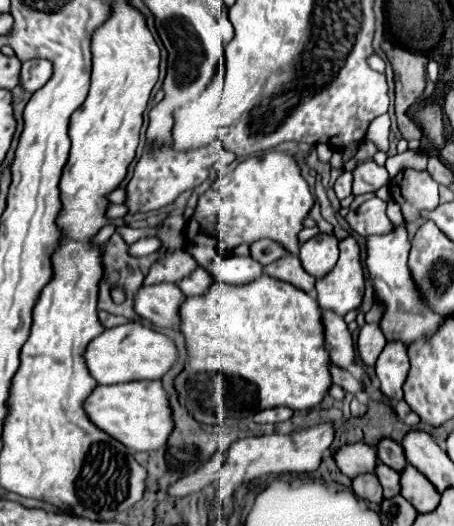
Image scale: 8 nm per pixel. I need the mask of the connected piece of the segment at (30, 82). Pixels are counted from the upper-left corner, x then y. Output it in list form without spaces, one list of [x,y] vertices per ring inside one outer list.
[[[30,59],[22,63],[22,73],[20,73],[20,85],[26,87],[26,91],[34,93],[40,87],[44,87],[44,83],[48,83],[48,79],[52,77],[52,63],[48,59]]]

